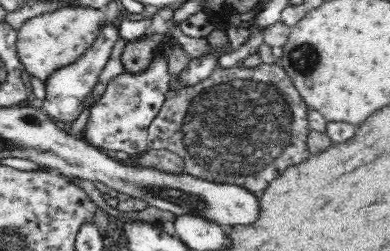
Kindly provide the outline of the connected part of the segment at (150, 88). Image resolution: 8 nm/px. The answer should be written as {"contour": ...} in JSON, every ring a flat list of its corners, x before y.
{"contour":[[160,51,143,72,131,74,124,70,108,82,103,95,90,108,88,123,85,132,82,132,82,138,88,144,112,155,125,151,132,159,150,149,148,127,166,101,166,93,173,79,168,72,168,55,167,51]]}

